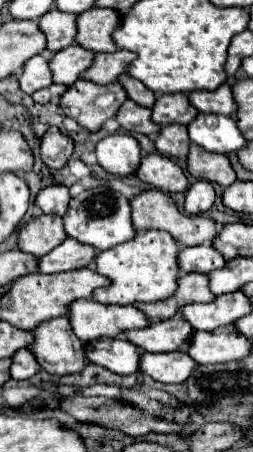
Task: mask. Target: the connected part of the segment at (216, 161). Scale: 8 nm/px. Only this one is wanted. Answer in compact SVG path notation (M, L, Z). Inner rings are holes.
M191 144L189 158L187 158L187 170L193 178L217 182L223 188L231 186L237 180L233 168L231 168L231 162L225 154L207 152L197 144Z

